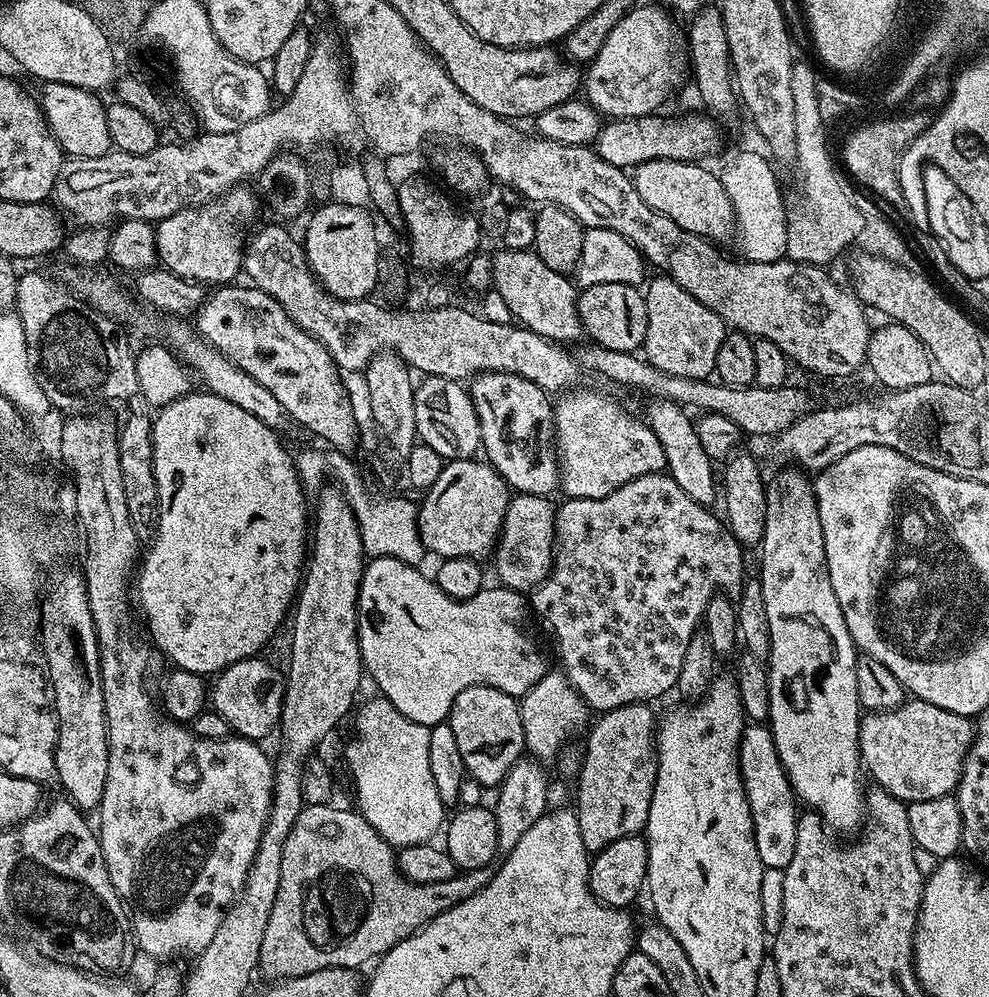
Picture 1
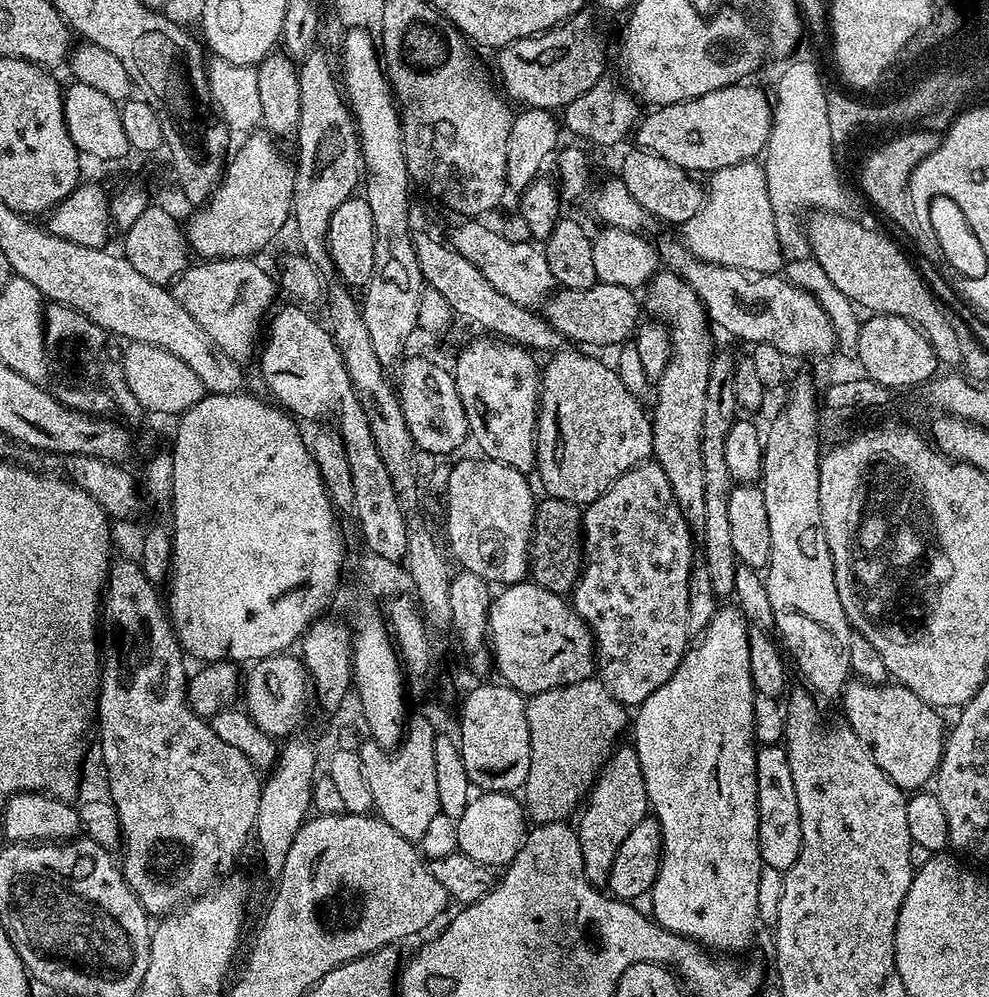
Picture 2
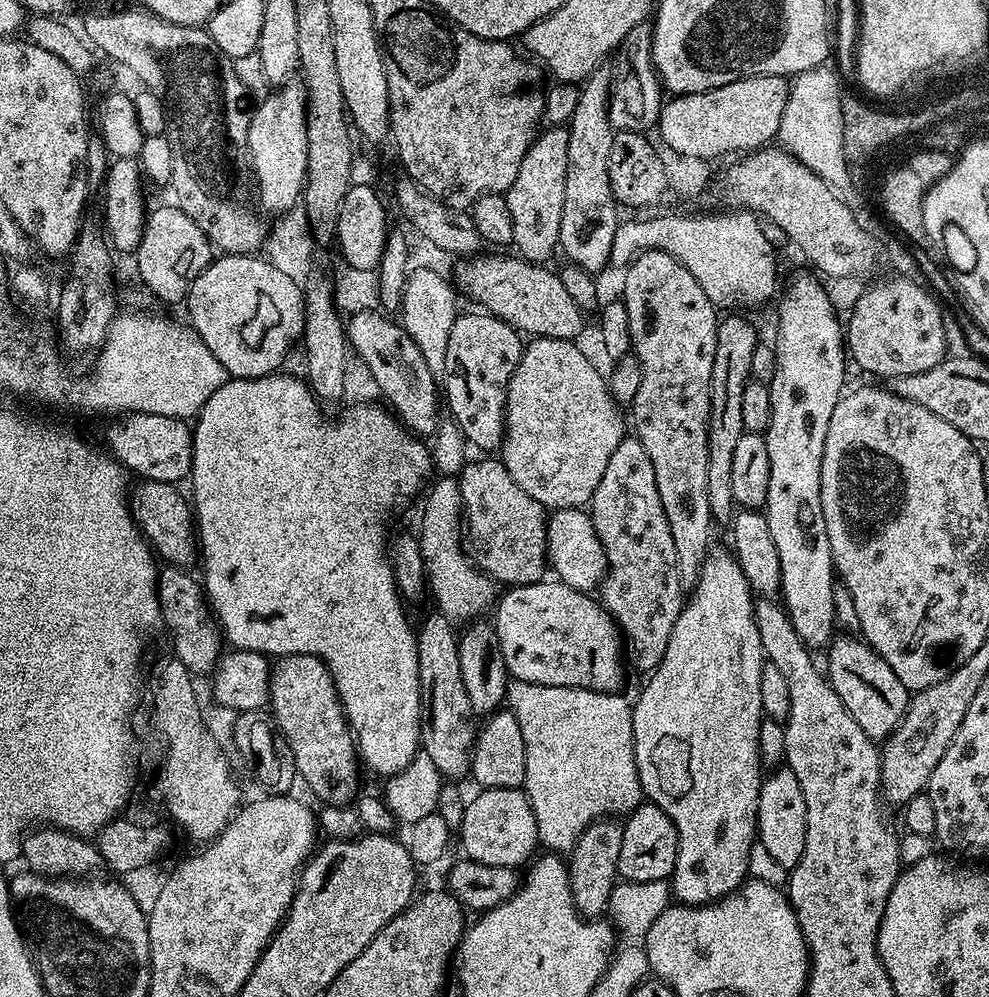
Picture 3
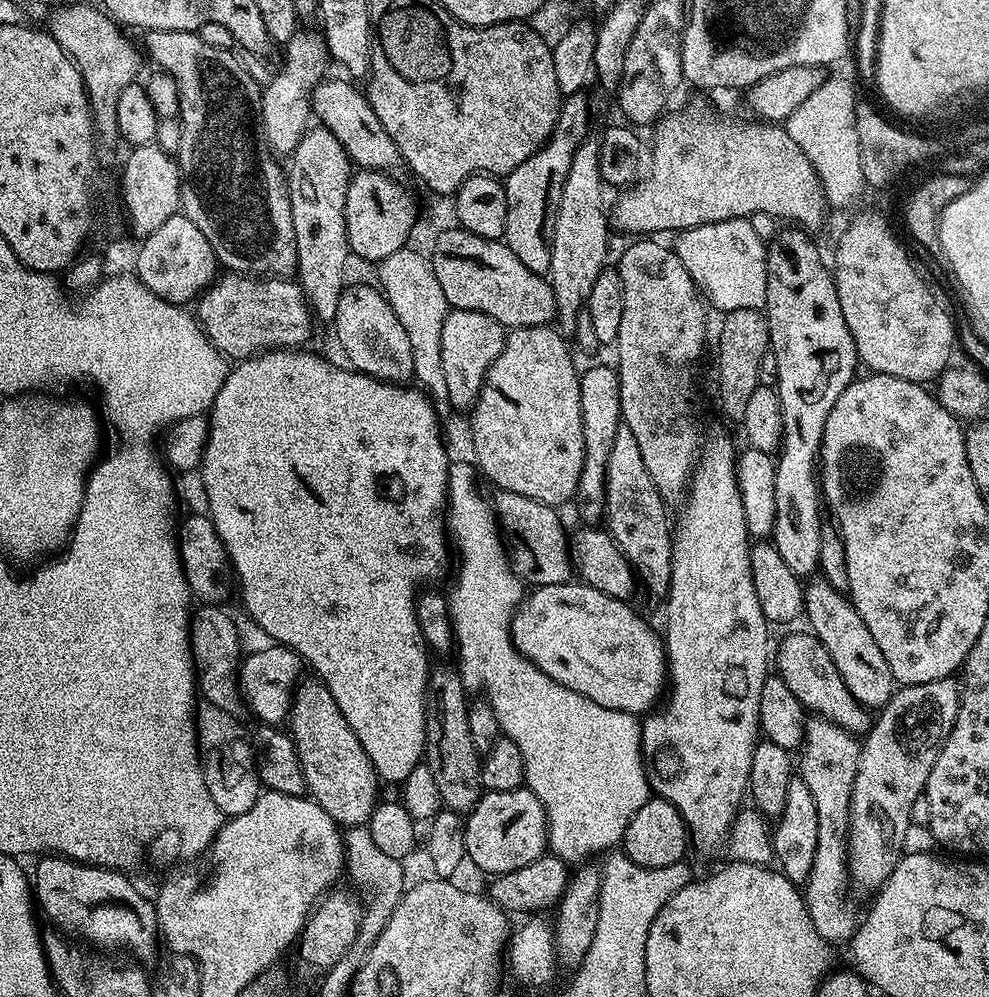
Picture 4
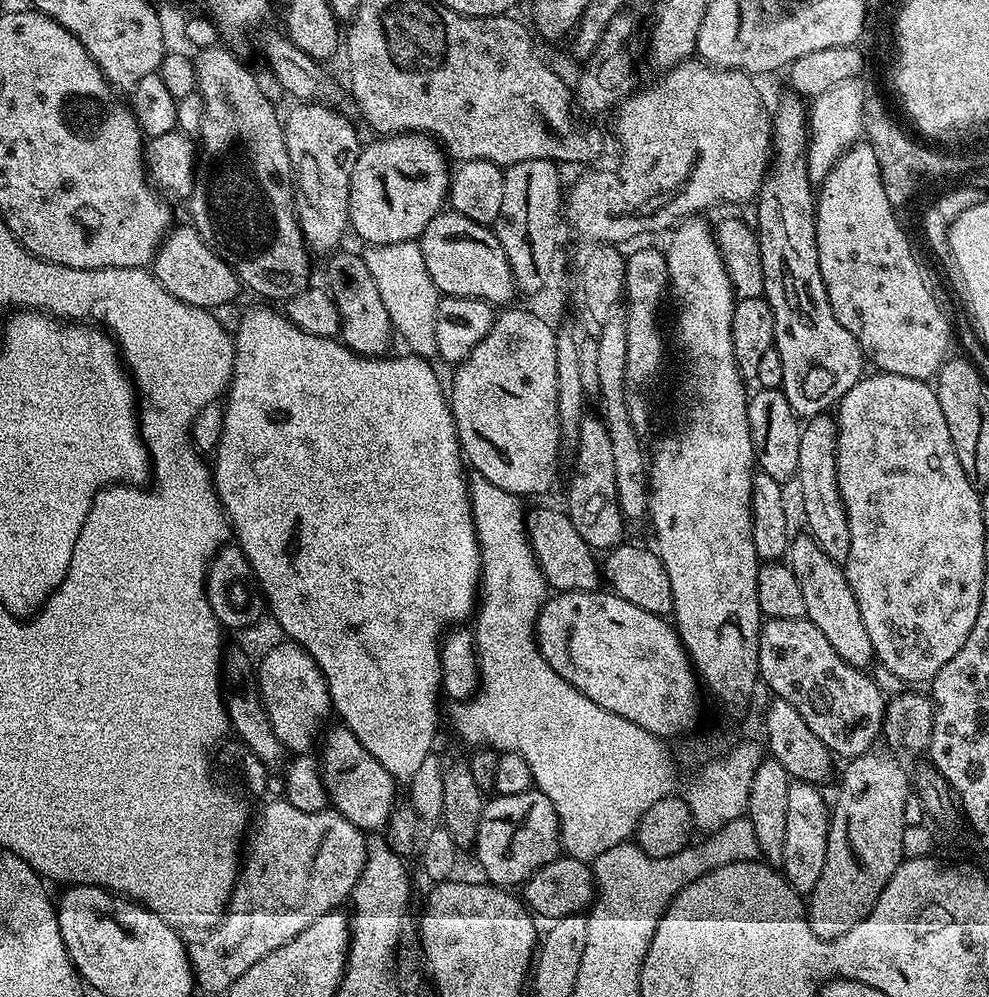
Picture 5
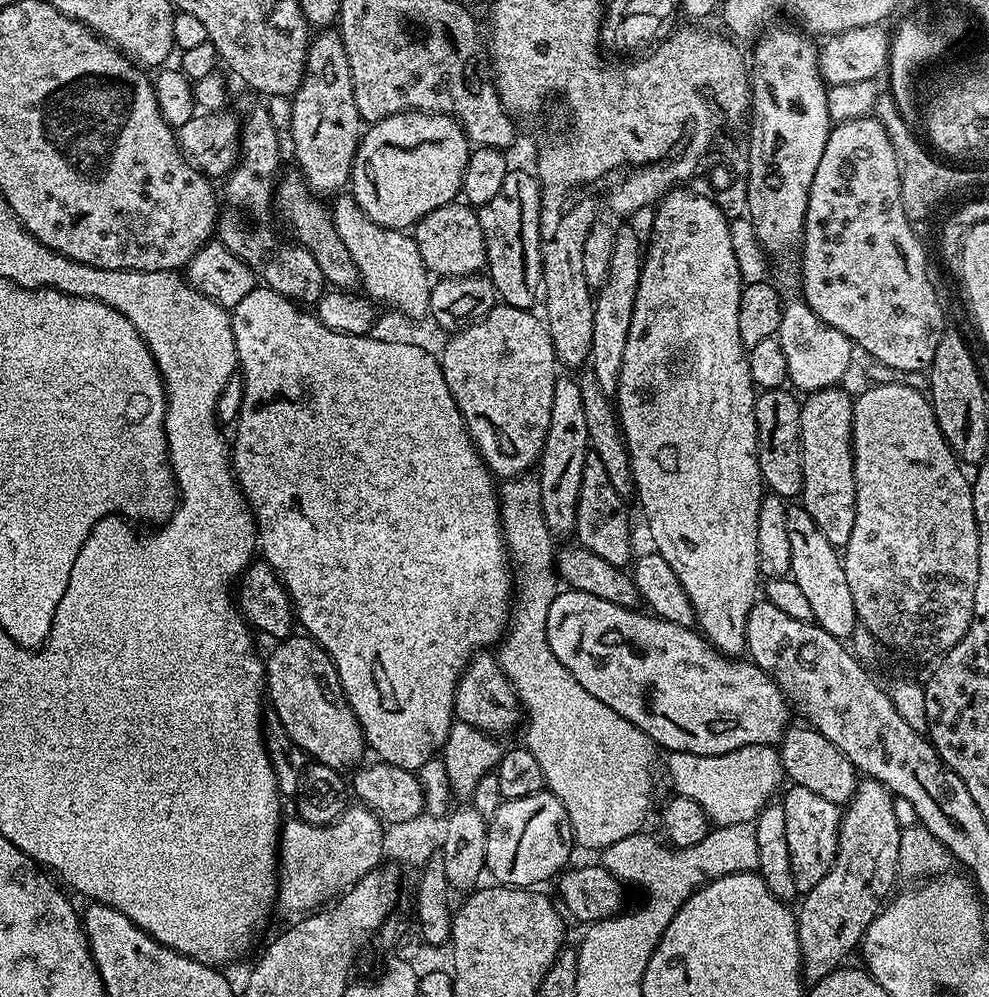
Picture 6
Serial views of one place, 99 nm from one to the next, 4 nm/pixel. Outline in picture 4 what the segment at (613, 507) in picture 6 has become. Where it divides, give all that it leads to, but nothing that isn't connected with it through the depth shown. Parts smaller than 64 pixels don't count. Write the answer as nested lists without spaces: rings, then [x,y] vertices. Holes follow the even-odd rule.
[[[611,363],[596,364],[580,372],[580,401],[582,402],[582,434],[584,435],[584,461],[582,474],[574,497],[585,525],[596,526],[605,519],[606,462],[610,462],[610,446],[618,434],[620,418],[620,374]]]

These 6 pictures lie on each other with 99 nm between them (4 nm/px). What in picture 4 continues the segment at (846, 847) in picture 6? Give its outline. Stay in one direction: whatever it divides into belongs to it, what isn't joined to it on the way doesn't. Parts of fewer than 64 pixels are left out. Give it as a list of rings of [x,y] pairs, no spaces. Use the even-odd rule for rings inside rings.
[[[952,676],[934,682],[906,684],[897,687],[892,697],[879,709],[880,716],[871,721],[860,746],[858,774],[854,774],[854,786],[850,794],[848,815],[848,867],[850,880],[860,888],[879,889],[890,878],[904,852],[906,830],[912,825],[911,810],[914,800],[924,794],[930,778],[930,770],[938,758],[944,739],[950,734],[952,724],[960,709],[961,685]]]

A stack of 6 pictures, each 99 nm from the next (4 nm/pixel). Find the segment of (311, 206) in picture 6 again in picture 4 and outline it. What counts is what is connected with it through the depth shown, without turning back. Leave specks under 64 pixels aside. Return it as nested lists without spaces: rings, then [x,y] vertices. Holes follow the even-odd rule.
[[[351,284],[344,287],[338,298],[338,310],[334,321],[336,340],[340,343],[345,358],[349,360],[347,363],[355,371],[373,376],[375,380],[411,381],[414,377],[414,353],[410,350],[410,338],[406,335],[406,329],[402,327],[402,322],[398,322],[398,314],[394,314],[390,302],[379,287],[373,286],[371,288],[368,284]]]

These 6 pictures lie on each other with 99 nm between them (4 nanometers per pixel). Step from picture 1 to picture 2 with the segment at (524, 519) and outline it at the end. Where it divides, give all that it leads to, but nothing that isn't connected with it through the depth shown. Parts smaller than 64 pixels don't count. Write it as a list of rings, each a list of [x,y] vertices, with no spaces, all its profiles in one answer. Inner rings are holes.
[[[544,498],[536,505],[531,528],[530,576],[551,592],[571,593],[582,571],[582,512],[565,500]]]

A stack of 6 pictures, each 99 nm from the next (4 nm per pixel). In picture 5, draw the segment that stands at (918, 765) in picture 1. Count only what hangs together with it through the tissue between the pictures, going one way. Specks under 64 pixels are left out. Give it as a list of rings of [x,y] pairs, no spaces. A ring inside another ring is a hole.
[[[810,534],[793,535],[788,545],[786,563],[791,568],[794,578],[798,578],[798,586],[802,586],[802,598],[806,598],[807,620],[826,637],[826,642],[834,646],[838,658],[842,658],[850,666],[861,670],[873,663],[874,653],[870,634],[866,634],[866,625],[862,623],[862,614],[858,610],[858,602],[854,598],[854,590],[850,590],[847,571],[830,558],[826,558],[826,550],[818,546],[818,542]]]

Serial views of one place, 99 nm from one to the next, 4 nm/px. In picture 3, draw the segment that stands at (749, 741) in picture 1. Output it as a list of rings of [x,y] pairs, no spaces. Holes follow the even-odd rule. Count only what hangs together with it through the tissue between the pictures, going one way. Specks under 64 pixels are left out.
[[[786,766],[777,767],[760,781],[758,794],[758,814],[756,815],[756,834],[758,843],[766,846],[783,868],[793,869],[802,858],[802,850],[806,846],[806,798],[802,794],[802,786],[798,786],[798,778],[794,770]]]

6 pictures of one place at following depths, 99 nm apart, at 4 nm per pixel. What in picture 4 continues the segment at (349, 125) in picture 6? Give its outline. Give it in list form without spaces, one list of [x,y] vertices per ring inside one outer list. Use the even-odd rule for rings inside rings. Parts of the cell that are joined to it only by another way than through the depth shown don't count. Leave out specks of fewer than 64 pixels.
[[[322,126],[309,127],[290,157],[286,168],[290,210],[294,218],[296,243],[296,271],[301,290],[306,294],[308,306],[317,321],[335,321],[338,298],[345,287],[344,267],[350,261],[346,234],[346,198],[348,183],[354,175],[342,142]]]

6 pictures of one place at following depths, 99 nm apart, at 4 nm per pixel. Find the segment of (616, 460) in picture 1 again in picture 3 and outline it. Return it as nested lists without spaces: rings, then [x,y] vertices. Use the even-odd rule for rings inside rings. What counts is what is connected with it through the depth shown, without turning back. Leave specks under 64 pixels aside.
[[[545,336],[529,339],[508,383],[502,462],[510,472],[510,478],[546,510],[584,508],[591,501],[594,490],[598,490],[602,474],[606,474],[610,454],[618,450],[618,442],[626,435],[625,417],[624,420],[620,417],[621,409],[612,398],[605,373],[600,373],[588,361],[587,354],[578,345],[571,340]]]

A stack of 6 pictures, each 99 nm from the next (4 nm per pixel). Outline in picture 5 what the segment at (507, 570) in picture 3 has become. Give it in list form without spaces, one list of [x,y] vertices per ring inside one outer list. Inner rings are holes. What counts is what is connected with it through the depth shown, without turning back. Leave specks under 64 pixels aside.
[[[536,508],[527,513],[528,541],[536,555],[538,566],[549,589],[562,592],[594,592],[602,584],[602,564],[597,553],[574,530],[567,511],[556,508]]]

